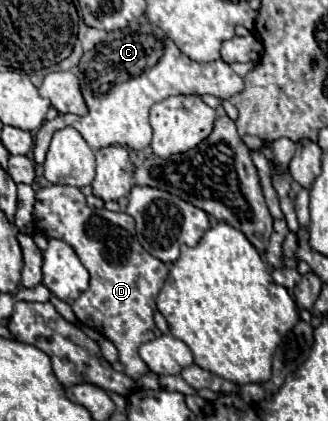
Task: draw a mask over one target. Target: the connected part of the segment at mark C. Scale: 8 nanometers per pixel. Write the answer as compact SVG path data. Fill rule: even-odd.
M150 22L110 32L108 38L102 44L98 44L94 52L86 52L82 56L78 68L80 90L88 104L88 114L68 114L44 122L40 134L36 134L36 142L32 148L34 164L44 162L52 134L64 128L66 124L76 128L90 148L120 144L132 150L142 150L152 140L152 128L148 126L148 110L152 104L176 94L212 94L224 100L244 90L244 78L238 76L224 60L190 60L178 50L178 46L166 36L166 32L162 32L158 26Z

